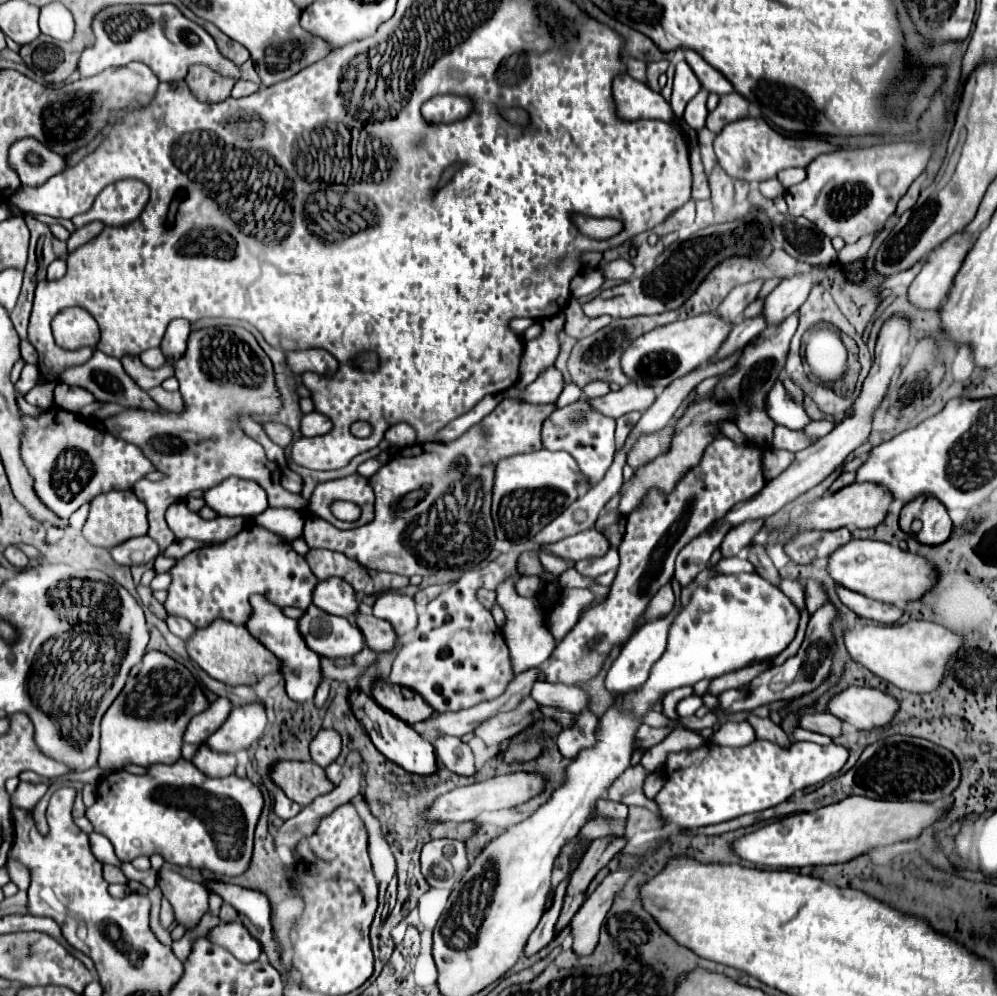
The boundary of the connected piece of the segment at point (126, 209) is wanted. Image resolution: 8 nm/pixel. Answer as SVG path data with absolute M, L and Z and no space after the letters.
M118 181L108 185L95 199L90 211L72 217L80 229L92 221L102 221L107 226L121 226L134 221L148 203L148 187L142 181Z

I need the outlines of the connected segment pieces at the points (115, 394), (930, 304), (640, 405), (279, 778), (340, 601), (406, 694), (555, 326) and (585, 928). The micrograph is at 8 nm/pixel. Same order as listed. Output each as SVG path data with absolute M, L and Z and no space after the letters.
M94 349L94 355L84 365L66 369L60 381L88 389L98 401L104 401L104 403L118 403L122 407L134 407L134 409L144 409L144 411L160 411L160 407L150 399L150 395L144 389L140 389L132 381L132 377L122 369L122 363L118 359L112 359L110 355L104 355L100 349Z
M954 233L952 237L948 237L942 245L938 245L926 259L922 265L922 271L916 275L916 279L912 281L912 285L908 287L908 297L910 303L916 305L918 309L938 309L942 305L942 301L946 299L946 295L950 293L952 281L960 269L960 265L964 263L964 257L968 255L968 251L974 245L974 237L968 233Z
M628 383L620 391L610 391L604 397L590 399L590 405L594 409L600 409L600 413L618 419L630 411L646 411L654 403L654 399L656 399L654 387L640 385L640 383Z
M276 761L268 777L276 787L280 787L292 801L298 805L312 803L318 795L330 793L334 785L326 779L324 769L316 763L302 763L302 761Z
M328 577L316 583L312 591L312 603L326 613L352 617L358 611L358 601L354 597L354 589L340 577Z
M384 681L372 683L372 699L410 725L424 721L434 713L430 705L424 705L424 699L416 691L400 685L388 685Z
M562 313L548 317L542 323L544 333L534 341L526 341L526 349L524 349L524 355L522 355L522 365L519 368L518 389L520 387L526 389L540 375L542 369L546 369L548 365L554 365L554 359L558 355L556 333L562 331L562 325L564 325L564 315Z
M616 871L604 877L598 889L584 901L584 905L576 911L570 921L570 931L574 937L572 949L576 955L590 955L598 945L598 933L602 921L612 907L612 901L618 893L620 881L624 881L624 871Z

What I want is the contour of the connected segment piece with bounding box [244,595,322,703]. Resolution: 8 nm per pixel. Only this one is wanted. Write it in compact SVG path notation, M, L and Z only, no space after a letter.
M250 597L250 605L252 605L252 615L248 617L248 621L244 623L244 627L268 649L272 651L280 661L282 661L282 675L286 679L286 693L290 695L290 699L294 701L312 701L314 699L314 691L322 679L320 675L320 657L308 649L304 637L300 637L300 631L296 629L296 621L288 619L280 607L264 601L264 597Z

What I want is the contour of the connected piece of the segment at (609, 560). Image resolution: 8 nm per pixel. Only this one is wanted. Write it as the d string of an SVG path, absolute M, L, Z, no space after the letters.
M612 547L610 553L606 557L600 557L600 559L588 559L588 561L578 561L574 565L574 569L584 575L584 577L598 577L610 569L616 569L618 567L618 551Z

